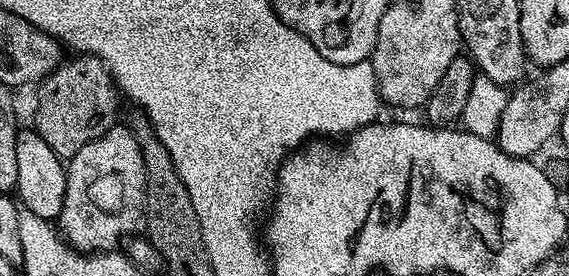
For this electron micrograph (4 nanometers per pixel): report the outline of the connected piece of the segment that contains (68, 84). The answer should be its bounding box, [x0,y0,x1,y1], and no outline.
[34,53,121,161]

